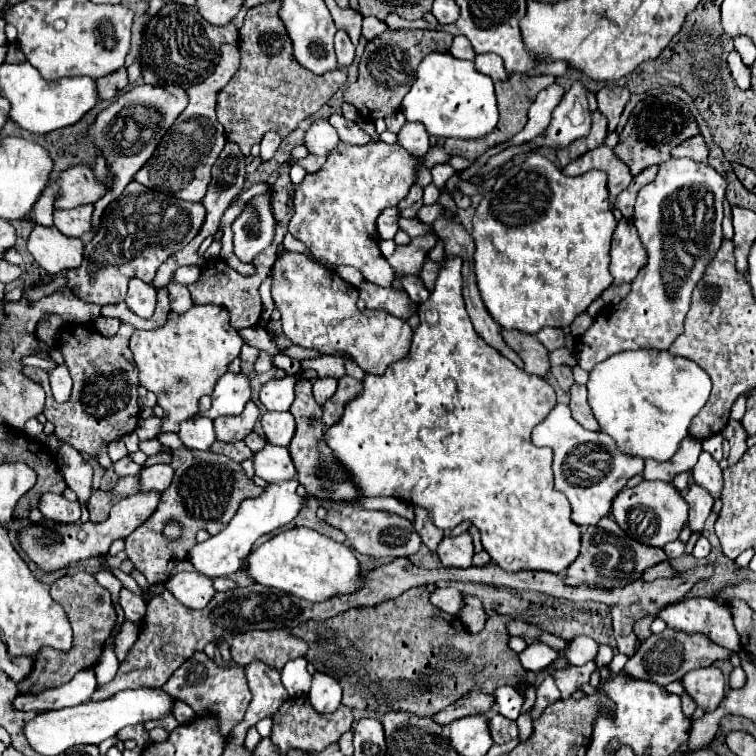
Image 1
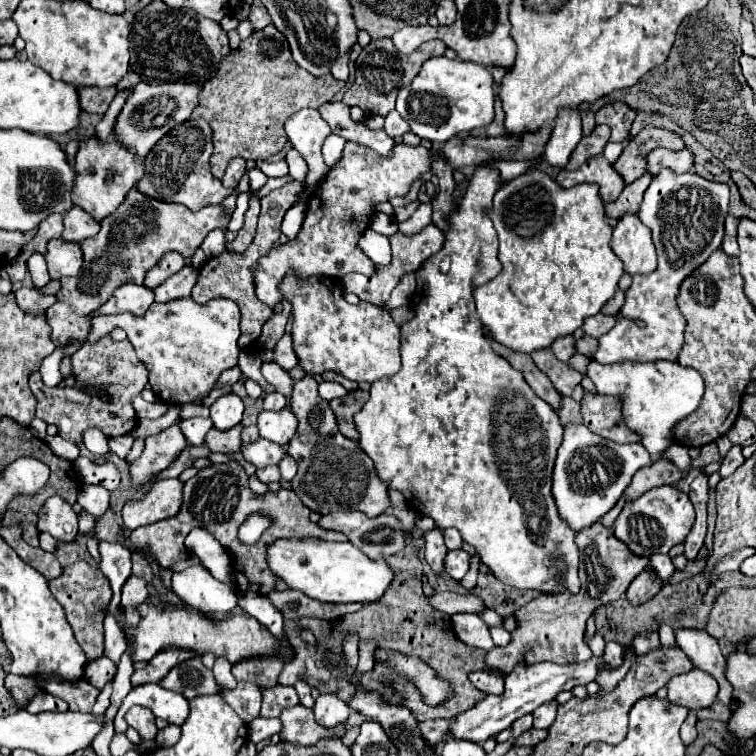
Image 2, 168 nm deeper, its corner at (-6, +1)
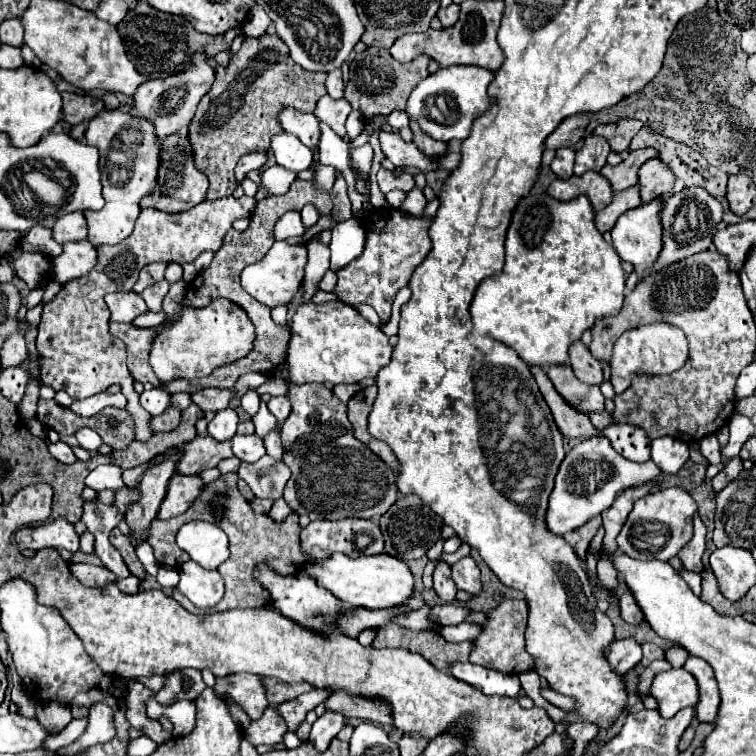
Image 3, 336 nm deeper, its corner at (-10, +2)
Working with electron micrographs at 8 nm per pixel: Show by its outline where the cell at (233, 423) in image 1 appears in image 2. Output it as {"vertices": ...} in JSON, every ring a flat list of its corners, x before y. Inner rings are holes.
{"vertices":[[237,425,229,431,217,431,211,429,205,437,205,445,209,453,239,453,241,449,241,427]]}

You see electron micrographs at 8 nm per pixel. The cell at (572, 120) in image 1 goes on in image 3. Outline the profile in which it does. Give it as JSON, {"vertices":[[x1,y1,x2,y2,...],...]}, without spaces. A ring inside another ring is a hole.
{"vertices":[[559,148,555,160,551,162,551,170,559,178,567,180,573,176,573,162,575,162,575,148]]}

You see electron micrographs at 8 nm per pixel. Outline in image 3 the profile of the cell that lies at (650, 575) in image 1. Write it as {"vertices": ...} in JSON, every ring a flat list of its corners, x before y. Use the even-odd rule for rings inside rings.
{"vertices":[[629,590,619,596,619,608,621,608,623,620,629,622,629,624,639,624,639,622,645,620,645,618,643,618,643,612,641,612,641,608,639,608,639,604,635,602,635,596,633,596]]}

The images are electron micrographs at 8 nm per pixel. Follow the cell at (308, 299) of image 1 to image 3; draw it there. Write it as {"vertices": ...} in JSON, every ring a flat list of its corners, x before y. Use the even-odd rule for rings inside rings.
{"vertices":[[329,301,321,304,303,303,291,320,291,340,287,348,289,364,289,382,331,382,331,384,357,384,363,378,375,378,377,372,389,364,393,356,393,346,389,346,389,336,367,318,359,314,357,308,341,301]]}

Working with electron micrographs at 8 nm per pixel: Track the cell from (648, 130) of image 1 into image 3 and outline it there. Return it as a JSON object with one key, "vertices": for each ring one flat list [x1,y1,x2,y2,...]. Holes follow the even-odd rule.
{"vertices":[[643,148,643,150,631,150,625,154,625,160,617,166,605,164,601,168,601,174,611,182,613,190,625,190,629,186,637,184,637,172,641,168,643,162,647,162,649,158,659,156,659,152,655,148]]}

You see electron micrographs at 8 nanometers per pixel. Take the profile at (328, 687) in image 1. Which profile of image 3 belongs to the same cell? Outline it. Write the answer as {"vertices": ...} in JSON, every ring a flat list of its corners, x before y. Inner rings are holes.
{"vertices":[[325,710,323,716,319,716,317,722,313,724,309,740,317,746,317,750,325,750,343,726,345,726,345,718,339,712]]}

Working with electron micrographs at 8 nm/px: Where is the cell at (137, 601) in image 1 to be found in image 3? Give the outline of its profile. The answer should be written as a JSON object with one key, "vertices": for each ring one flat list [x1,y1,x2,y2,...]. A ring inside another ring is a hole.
{"vertices":[[131,574,129,578,119,580,117,586,119,586,119,590,121,590,123,594,137,594,137,592,139,592,139,578]]}

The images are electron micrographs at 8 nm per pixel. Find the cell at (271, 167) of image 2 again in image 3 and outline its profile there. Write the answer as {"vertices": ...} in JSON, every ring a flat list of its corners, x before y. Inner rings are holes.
{"vertices":[[275,164,275,166,271,166,271,168,267,168,267,170,263,172,263,186,269,190,269,194,257,194,255,198,261,200,261,198,265,198,265,196,283,194,283,192,289,190,289,186,291,186,291,182,293,182,295,178,297,178,295,172,291,172,291,170,283,168,283,166,279,166,279,164]]}

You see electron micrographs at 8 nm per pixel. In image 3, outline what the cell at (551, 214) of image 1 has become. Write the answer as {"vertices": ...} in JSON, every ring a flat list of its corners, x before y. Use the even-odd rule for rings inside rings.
{"vertices":[[527,194,513,210,505,240,503,274,485,278,471,302,477,332,501,340,527,364,541,368,565,364,567,348,597,320,619,312,625,274,615,248,595,226,587,196,561,202,545,194]]}

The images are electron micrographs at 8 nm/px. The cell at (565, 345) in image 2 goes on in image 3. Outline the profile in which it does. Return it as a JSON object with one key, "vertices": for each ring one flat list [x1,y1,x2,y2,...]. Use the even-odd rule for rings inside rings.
{"vertices":[[581,340,571,344,571,348,569,348,569,366,573,368,575,376,583,382,591,382,591,384,603,382,601,364,591,356,589,348]]}

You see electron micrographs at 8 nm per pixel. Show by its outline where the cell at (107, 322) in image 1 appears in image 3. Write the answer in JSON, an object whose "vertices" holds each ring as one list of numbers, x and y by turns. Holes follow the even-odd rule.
{"vertices":[[161,310,161,312,145,312,145,314,137,316,131,324,133,324,135,328,155,328,155,326,159,326,163,320,165,320,165,314,163,314,163,310]]}

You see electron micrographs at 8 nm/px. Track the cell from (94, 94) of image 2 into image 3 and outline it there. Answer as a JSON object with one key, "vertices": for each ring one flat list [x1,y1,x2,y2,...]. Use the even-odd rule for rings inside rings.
{"vertices":[[63,92,63,120,69,124,87,124,91,118,101,114,105,104,101,98]]}

